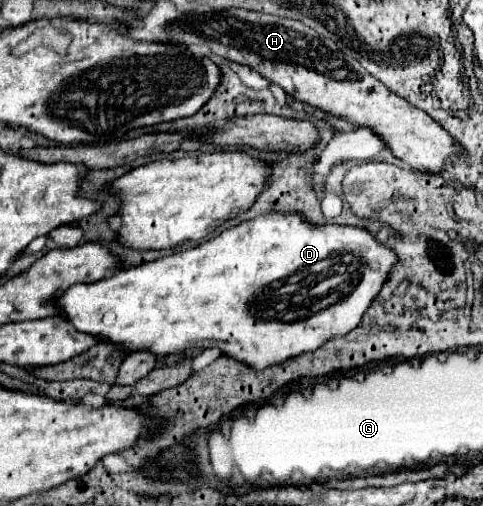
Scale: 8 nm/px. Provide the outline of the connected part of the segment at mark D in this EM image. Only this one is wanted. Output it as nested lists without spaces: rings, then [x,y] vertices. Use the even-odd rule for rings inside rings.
[[[265,214],[265,216],[257,216],[253,220],[241,222],[235,228],[223,230],[221,234],[213,236],[211,240],[171,254],[171,256],[163,256],[157,258],[153,262],[145,262],[127,270],[117,270],[113,276],[91,282],[91,284],[73,284],[69,290],[61,292],[59,298],[55,300],[55,308],[59,310],[59,316],[63,316],[75,330],[83,332],[83,334],[91,334],[95,338],[99,338],[101,342],[109,342],[115,346],[115,350],[123,350],[125,354],[137,352],[137,350],[147,350],[153,352],[155,356],[169,356],[175,352],[185,352],[189,348],[213,348],[217,346],[221,350],[223,356],[229,356],[233,360],[239,360],[255,370],[263,370],[267,366],[279,364],[287,358],[299,356],[303,352],[313,352],[319,346],[325,344],[325,340],[333,338],[333,336],[343,336],[349,330],[353,330],[365,310],[369,308],[371,300],[379,294],[383,280],[387,280],[387,272],[391,270],[391,264],[397,260],[395,252],[391,252],[383,242],[379,242],[375,236],[371,236],[367,230],[363,228],[355,228],[355,226],[337,226],[337,224],[329,224],[329,226],[313,226],[309,222],[305,222],[305,218],[301,214]]]

